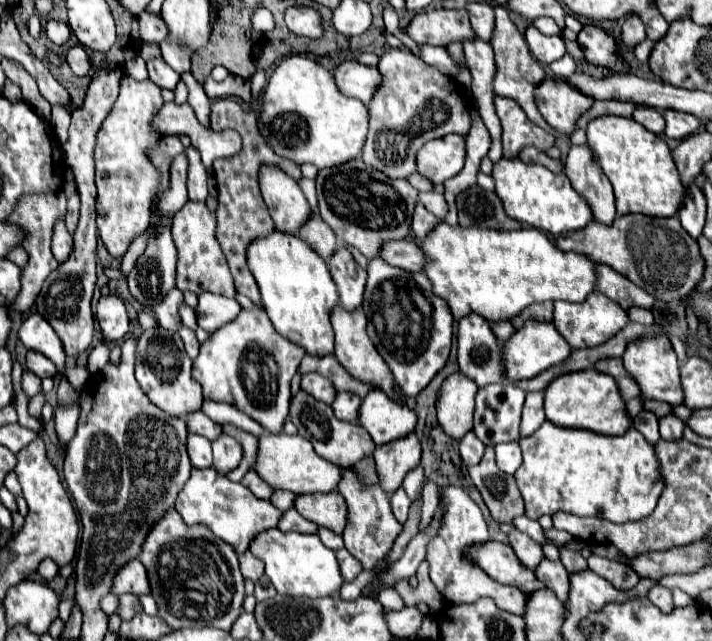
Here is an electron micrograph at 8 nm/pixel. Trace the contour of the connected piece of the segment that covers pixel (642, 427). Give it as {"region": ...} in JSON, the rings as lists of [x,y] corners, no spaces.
{"region":[[[641,411],[635,419],[633,419],[633,427],[639,431],[639,433],[643,433],[645,435],[645,439],[649,441],[649,443],[657,443],[659,439],[661,439],[661,435],[659,435],[659,419],[655,417],[655,413],[651,413],[651,411]]]}

